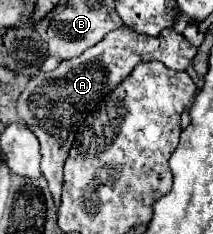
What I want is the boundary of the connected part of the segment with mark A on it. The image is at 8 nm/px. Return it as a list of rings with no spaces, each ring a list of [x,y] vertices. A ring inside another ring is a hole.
[[[123,26],[117,32],[109,32],[109,36],[105,36],[97,46],[85,50],[81,56],[73,60],[63,60],[53,72],[41,72],[27,82],[27,88],[19,96],[17,112],[19,118],[29,124],[31,132],[41,142],[41,172],[49,182],[49,190],[57,206],[61,204],[63,164],[77,134],[77,122],[83,118],[83,114],[89,112],[91,106],[97,106],[97,102],[105,94],[109,94],[125,76],[129,76],[129,70],[133,70],[137,64],[161,60],[171,70],[181,72],[193,62],[195,54],[197,48],[173,28],[167,28],[165,32],[161,32],[161,36],[151,38],[147,34],[137,34],[131,28]],[[59,130],[73,130],[75,134],[59,134]]]

